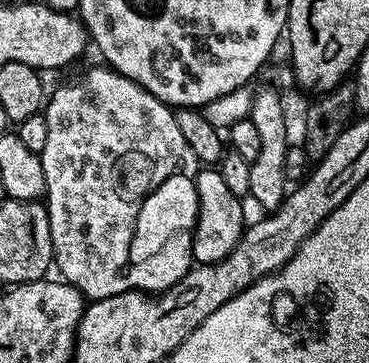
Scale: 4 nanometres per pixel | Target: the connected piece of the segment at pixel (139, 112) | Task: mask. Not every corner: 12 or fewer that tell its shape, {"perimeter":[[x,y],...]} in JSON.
{"perimeter":[[110,66],[50,93],[54,267],[88,301],[193,267],[199,160]]}

